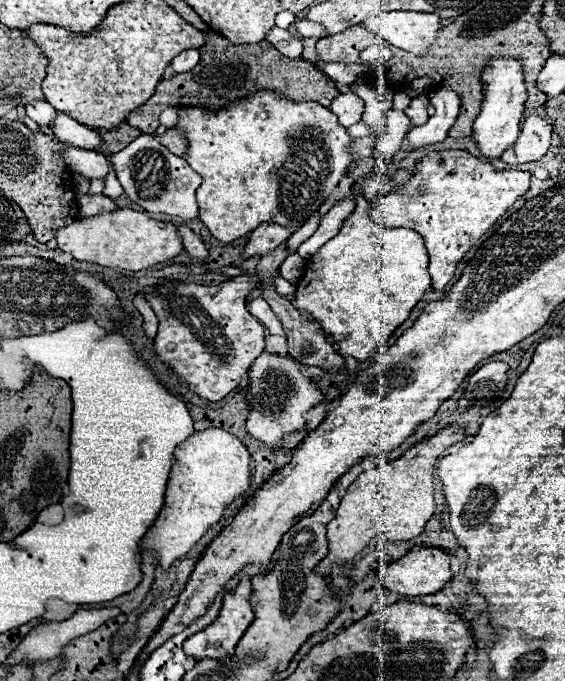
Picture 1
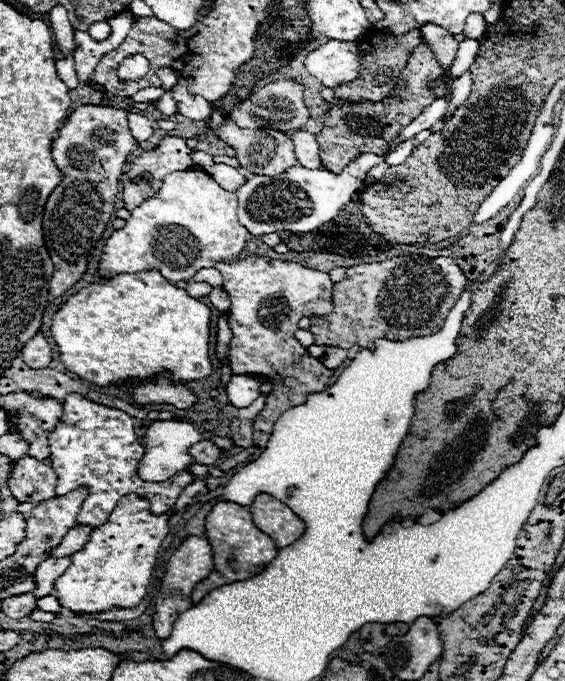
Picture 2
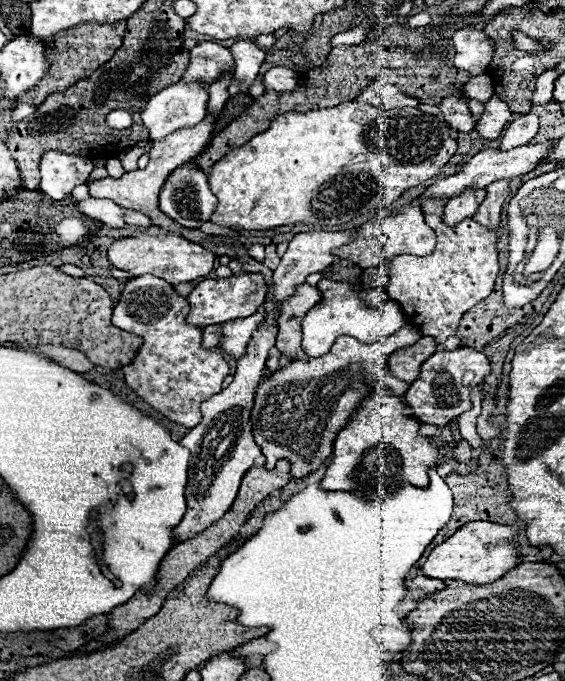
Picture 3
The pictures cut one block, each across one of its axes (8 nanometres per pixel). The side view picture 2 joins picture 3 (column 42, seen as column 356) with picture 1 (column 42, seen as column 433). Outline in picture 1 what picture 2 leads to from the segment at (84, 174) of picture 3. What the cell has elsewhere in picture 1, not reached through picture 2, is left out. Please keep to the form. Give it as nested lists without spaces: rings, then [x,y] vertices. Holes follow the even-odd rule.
[[[32,102],[30,106],[26,106],[26,116],[32,118],[36,124],[54,126],[56,110],[48,102]]]

